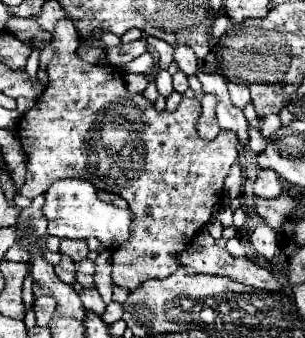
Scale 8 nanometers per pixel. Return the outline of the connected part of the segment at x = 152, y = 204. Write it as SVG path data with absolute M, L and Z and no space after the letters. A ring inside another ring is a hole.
M70 19L60 20L56 24L51 43L59 53L47 68L50 87L44 89L32 111L22 117L26 129L18 129L22 149L28 157L26 183L20 193L34 199L42 195L52 181L76 177L88 179L98 189L124 197L132 211L132 237L128 239L126 247L120 245L120 249L112 251L112 281L132 291L146 279L172 275L178 269L178 261L172 257L172 253L190 245L196 233L210 221L214 205L222 197L224 177L240 155L240 141L236 133L220 131L214 141L200 139L196 131L196 119L200 115L198 99L184 99L174 113L158 113L154 105L144 99L144 95L132 95L126 89L118 67L88 63L77 56L80 37Z

